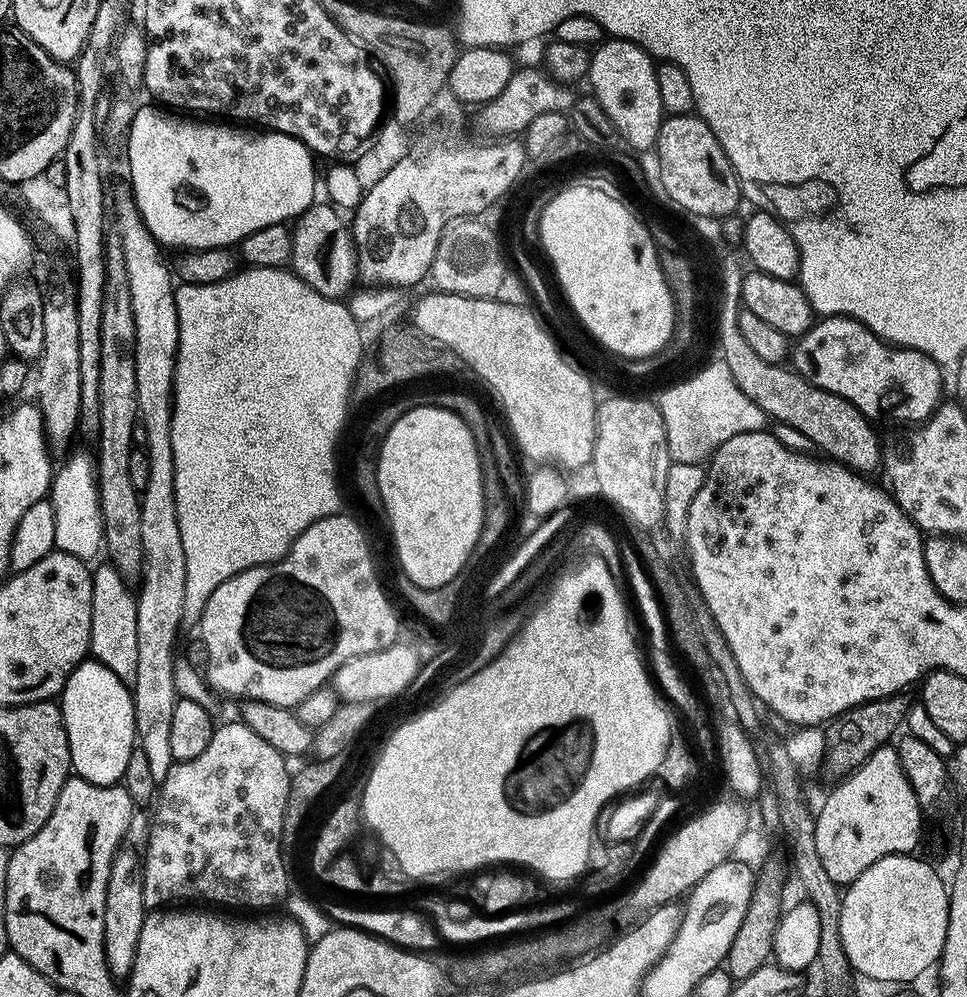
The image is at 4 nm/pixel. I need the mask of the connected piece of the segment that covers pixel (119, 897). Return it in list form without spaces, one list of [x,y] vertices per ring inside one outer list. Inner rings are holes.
[[[121,847],[114,854],[110,866],[110,878],[106,882],[106,914],[104,915],[104,953],[108,969],[117,978],[127,978],[132,974],[134,958],[138,954],[138,938],[142,938],[142,926],[146,909],[142,890],[144,889],[144,870],[139,851]]]

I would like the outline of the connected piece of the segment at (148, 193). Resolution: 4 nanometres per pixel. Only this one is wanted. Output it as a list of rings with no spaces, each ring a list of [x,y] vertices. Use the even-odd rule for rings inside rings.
[[[151,106],[152,108],[137,107],[132,124],[128,128],[126,145],[128,144],[128,172],[132,175],[130,191],[136,202],[136,209],[140,212],[142,222],[148,228],[148,233],[156,240],[156,243],[165,249],[195,250],[198,248],[226,248],[239,245],[250,234],[262,230],[271,224],[282,224],[301,216],[307,208],[317,199],[316,196],[316,168],[312,165],[313,153],[300,140],[290,138],[281,132],[267,130],[257,131],[257,136],[247,136],[239,132],[239,127],[224,126],[219,128],[219,123],[205,122],[200,118],[185,118],[180,114],[169,114],[163,107]]]

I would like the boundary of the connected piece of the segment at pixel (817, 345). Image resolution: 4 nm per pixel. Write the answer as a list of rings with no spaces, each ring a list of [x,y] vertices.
[[[826,316],[817,319],[812,327],[795,341],[794,347],[790,352],[790,364],[795,371],[799,372],[801,376],[805,376],[807,380],[814,386],[818,386],[822,390],[830,390],[830,394],[838,394],[842,398],[846,398],[846,402],[850,402],[856,407],[866,419],[873,422],[879,420],[893,420],[896,424],[904,424],[903,426],[919,426],[940,407],[942,397],[940,391],[944,388],[944,376],[942,373],[941,365],[936,361],[929,358],[926,354],[922,354],[913,348],[898,348],[893,345],[887,344],[885,340],[879,340],[874,333],[872,333],[862,322],[858,322],[849,316]]]

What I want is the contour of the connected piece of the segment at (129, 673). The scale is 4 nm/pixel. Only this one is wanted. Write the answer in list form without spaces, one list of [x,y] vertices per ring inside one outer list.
[[[110,562],[92,572],[91,638],[89,655],[106,666],[129,688],[135,687],[138,674],[137,599]]]

